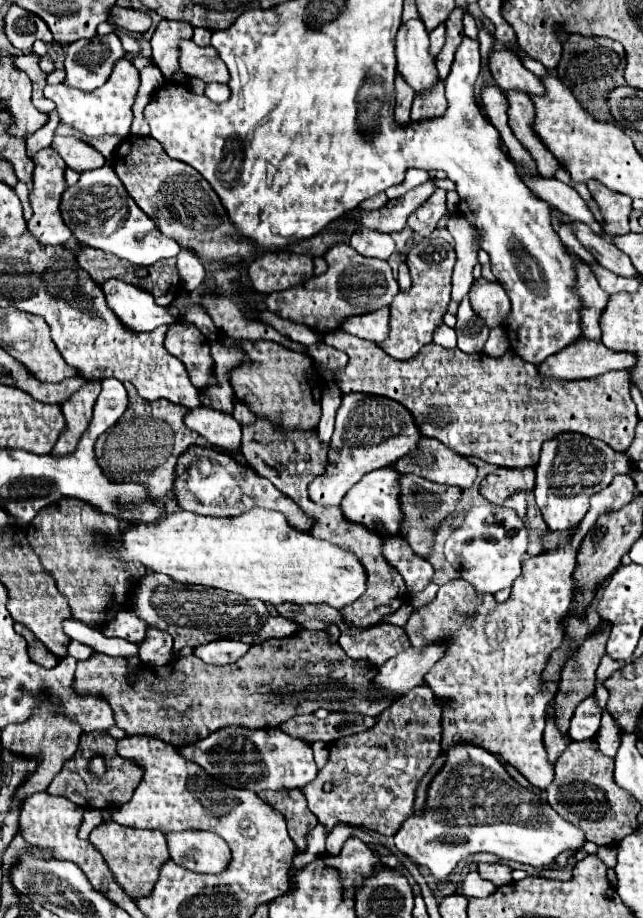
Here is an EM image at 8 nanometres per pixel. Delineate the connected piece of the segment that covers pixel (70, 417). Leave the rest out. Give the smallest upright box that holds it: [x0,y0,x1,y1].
[51,381,101,455]

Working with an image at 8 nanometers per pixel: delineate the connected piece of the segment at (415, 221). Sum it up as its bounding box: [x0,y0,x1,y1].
[407,191,453,237]

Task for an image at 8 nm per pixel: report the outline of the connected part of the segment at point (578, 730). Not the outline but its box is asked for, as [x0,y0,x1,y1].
[569,695,603,741]

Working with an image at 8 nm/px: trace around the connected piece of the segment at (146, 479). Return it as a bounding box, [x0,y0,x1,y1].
[97,385,199,499]

